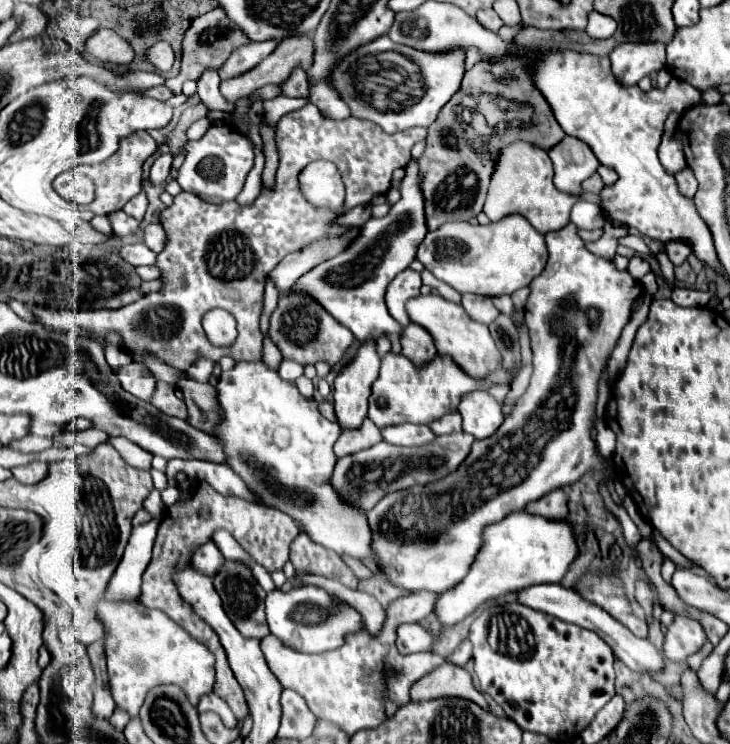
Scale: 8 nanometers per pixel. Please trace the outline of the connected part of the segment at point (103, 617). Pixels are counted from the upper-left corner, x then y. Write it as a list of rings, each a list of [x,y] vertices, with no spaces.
[[[139,599],[129,601],[107,601],[97,603],[97,617],[105,629],[105,659],[109,675],[109,691],[115,705],[137,717],[139,707],[145,701],[145,695],[151,687],[159,683],[173,683],[181,687],[197,707],[199,697],[213,691],[215,681],[215,659],[209,649],[189,637],[173,619],[163,611],[149,609]]]

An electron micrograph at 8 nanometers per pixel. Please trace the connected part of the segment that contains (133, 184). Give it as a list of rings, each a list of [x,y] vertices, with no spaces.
[[[139,131],[133,133],[127,139],[121,139],[119,143],[119,151],[115,155],[111,155],[107,161],[103,161],[101,165],[93,165],[91,167],[91,181],[95,183],[95,199],[83,207],[93,211],[95,215],[109,215],[113,211],[119,211],[125,207],[125,203],[129,199],[133,199],[133,195],[141,193],[141,183],[143,183],[143,163],[157,151],[155,141],[149,137],[147,131]]]

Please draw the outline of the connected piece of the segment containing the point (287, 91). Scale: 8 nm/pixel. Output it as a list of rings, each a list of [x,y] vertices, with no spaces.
[[[295,69],[291,77],[281,83],[283,95],[287,97],[307,97],[309,95],[309,85],[307,85],[307,73],[303,69]]]

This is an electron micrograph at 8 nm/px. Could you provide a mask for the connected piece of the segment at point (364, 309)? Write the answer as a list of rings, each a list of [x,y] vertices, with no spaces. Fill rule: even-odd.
[[[415,159],[405,167],[405,177],[401,181],[401,199],[391,207],[389,215],[375,219],[371,217],[359,227],[359,235],[341,255],[319,263],[309,273],[305,273],[291,289],[309,293],[317,299],[339,323],[343,323],[359,341],[373,339],[381,335],[401,335],[403,327],[391,319],[385,307],[385,287],[395,279],[397,273],[409,267],[415,259],[417,243],[427,235],[423,195],[421,195],[421,173]]]

